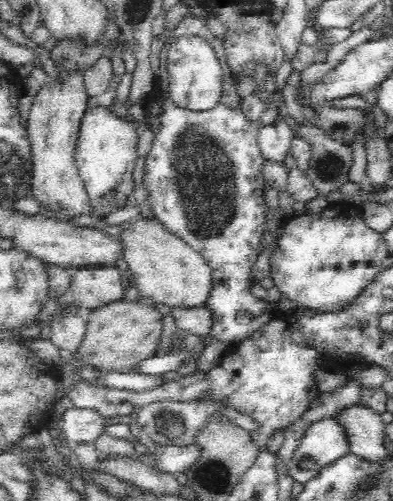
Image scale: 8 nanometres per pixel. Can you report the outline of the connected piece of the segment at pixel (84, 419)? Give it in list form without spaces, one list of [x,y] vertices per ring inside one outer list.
[[[75,407],[65,411],[61,419],[62,429],[72,445],[94,444],[107,432],[107,418],[96,409]]]

